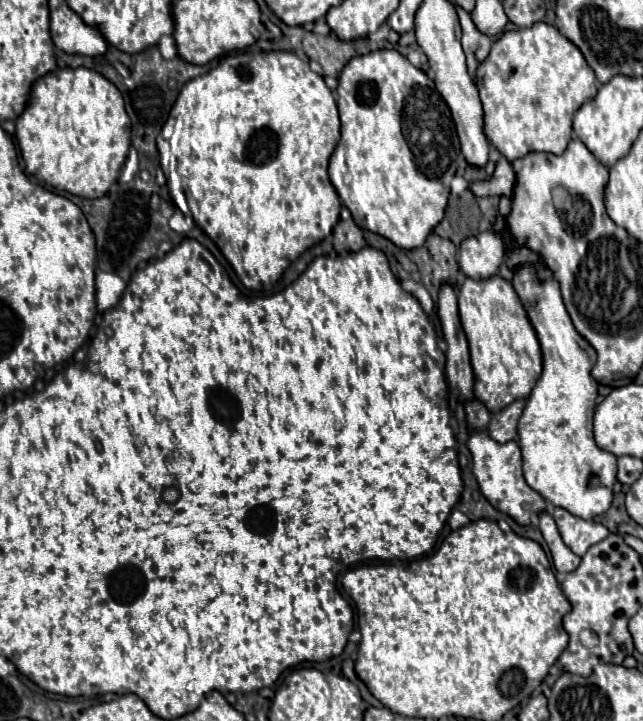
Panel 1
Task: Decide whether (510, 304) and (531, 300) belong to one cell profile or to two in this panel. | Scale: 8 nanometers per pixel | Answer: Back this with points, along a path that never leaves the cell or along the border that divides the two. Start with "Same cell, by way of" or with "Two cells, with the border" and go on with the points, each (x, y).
Two cells, with the border (511, 281), (536, 331), (542, 354)

